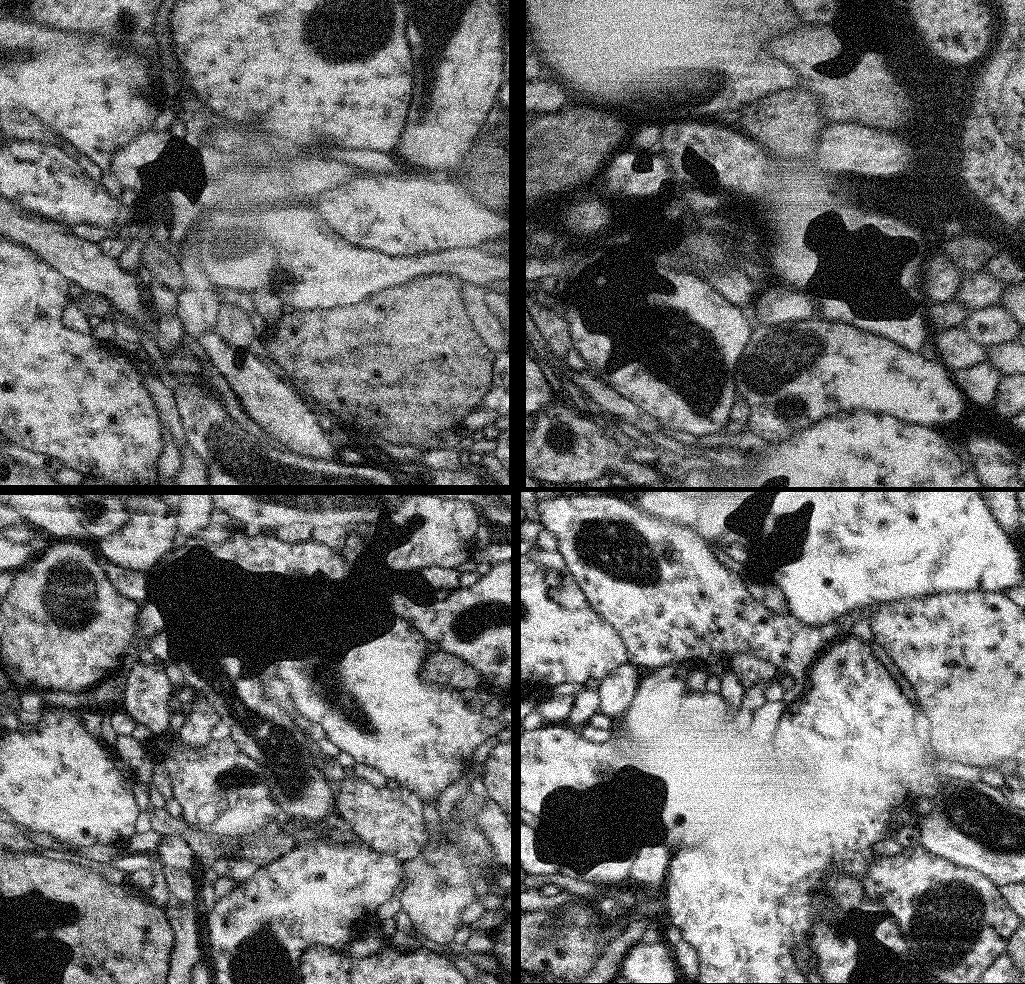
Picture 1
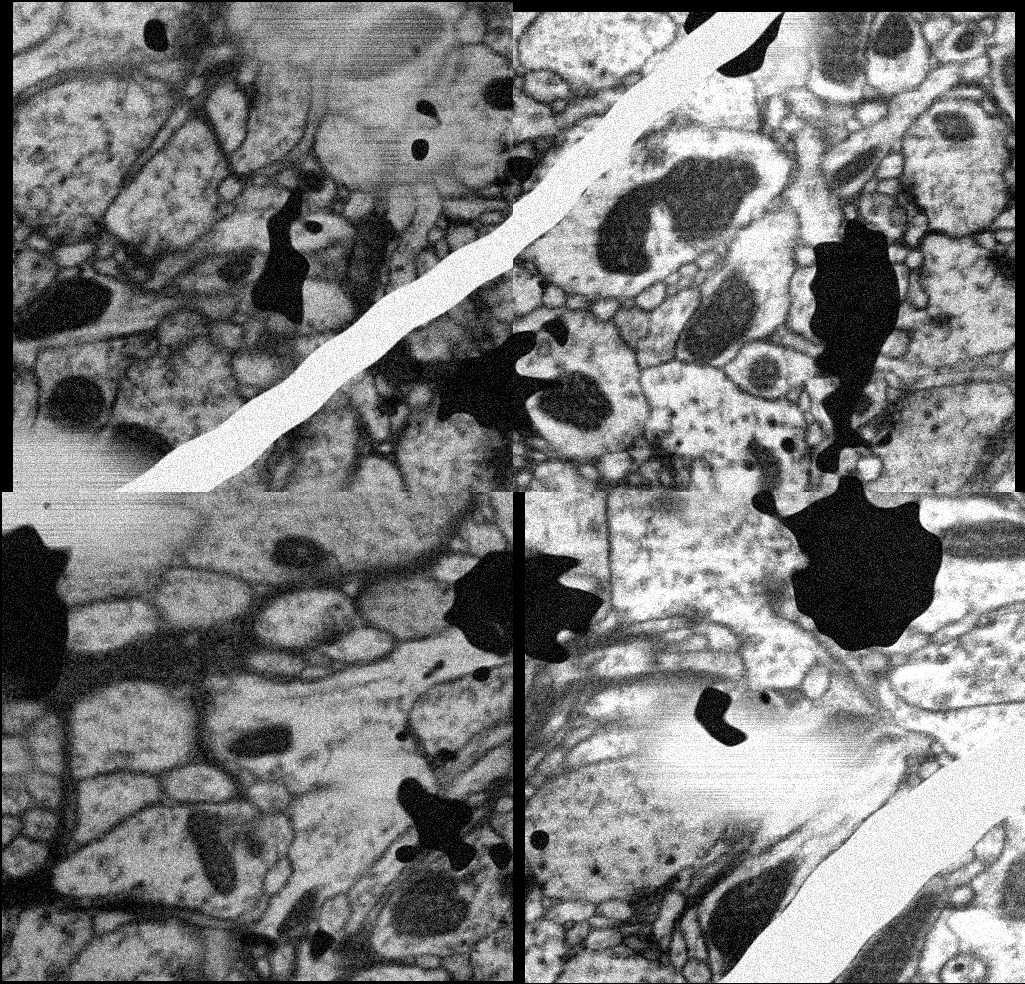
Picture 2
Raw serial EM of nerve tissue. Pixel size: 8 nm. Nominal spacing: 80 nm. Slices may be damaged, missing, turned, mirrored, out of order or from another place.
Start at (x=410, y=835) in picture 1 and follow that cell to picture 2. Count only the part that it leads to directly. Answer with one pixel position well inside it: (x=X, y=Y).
(x=650, y=334)

